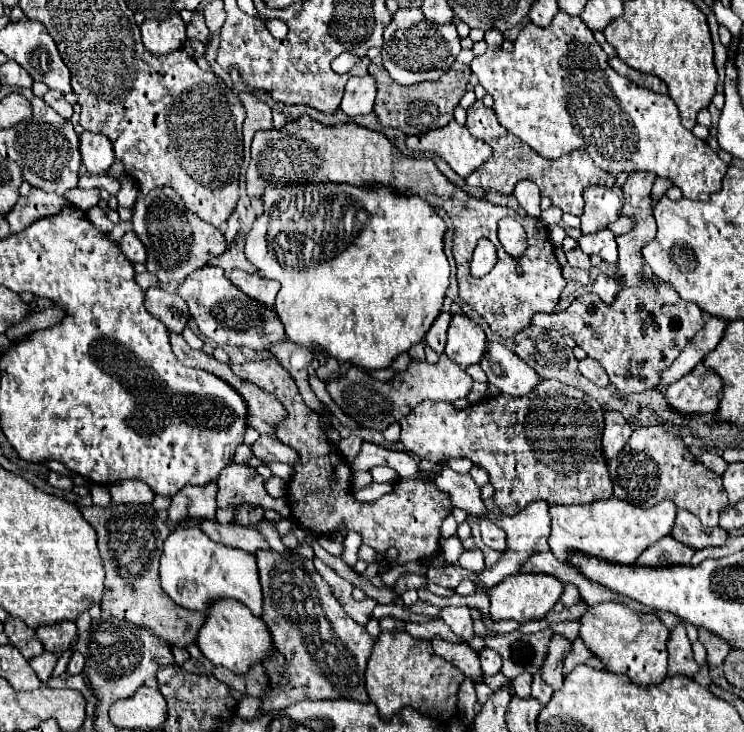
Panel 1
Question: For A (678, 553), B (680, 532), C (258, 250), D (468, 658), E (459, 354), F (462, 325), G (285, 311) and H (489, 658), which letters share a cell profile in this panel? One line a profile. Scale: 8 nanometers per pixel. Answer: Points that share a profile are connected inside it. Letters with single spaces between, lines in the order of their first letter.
A
B
C G
D
E F
H

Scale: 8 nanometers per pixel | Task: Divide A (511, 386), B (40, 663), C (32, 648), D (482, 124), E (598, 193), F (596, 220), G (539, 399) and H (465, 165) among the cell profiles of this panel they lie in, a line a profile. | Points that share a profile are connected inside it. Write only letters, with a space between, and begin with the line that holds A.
A
B
C
D
E F
G
H

